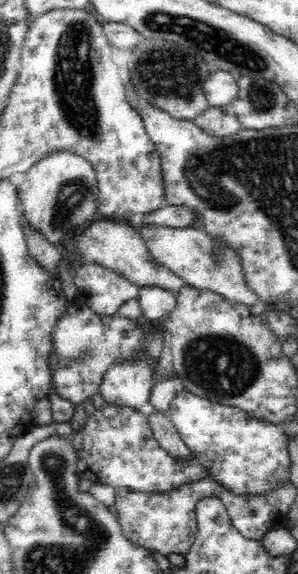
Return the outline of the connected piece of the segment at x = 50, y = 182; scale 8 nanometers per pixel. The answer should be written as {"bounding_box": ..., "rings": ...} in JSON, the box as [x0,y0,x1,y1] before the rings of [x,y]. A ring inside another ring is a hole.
{"bounding_box":[18,150,98,248],"rings":[[[58,150],[50,152],[48,155],[34,162],[25,172],[24,181],[18,186],[19,201],[22,202],[22,211],[26,214],[28,224],[36,232],[44,236],[55,246],[61,248],[62,239],[68,237],[70,230],[78,224],[85,224],[92,221],[97,213],[98,182],[94,166],[82,156],[70,150]]]}

